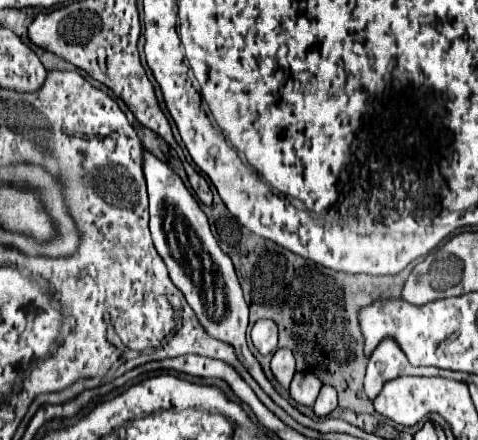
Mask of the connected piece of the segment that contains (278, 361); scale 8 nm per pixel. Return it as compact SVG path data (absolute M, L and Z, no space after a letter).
M279 348L279 350L273 354L271 370L273 370L273 376L281 382L281 386L289 388L289 384L291 384L291 380L293 380L293 374L295 374L293 352L289 352L289 348Z

